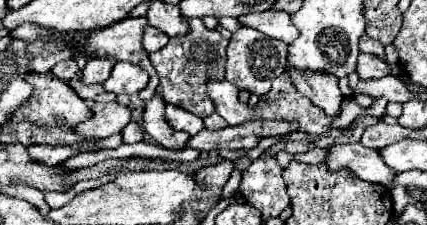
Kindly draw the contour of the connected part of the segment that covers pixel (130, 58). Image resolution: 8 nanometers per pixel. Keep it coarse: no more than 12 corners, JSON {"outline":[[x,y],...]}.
{"outline":[[146,18],[84,36],[80,54],[132,62],[150,74],[138,96],[146,102],[158,88],[156,70],[142,48]]}

